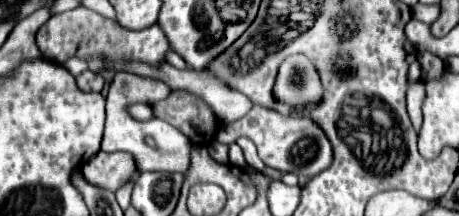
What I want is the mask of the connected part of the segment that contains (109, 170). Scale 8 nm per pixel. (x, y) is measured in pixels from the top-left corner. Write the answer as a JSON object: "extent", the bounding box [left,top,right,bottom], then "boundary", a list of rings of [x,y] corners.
{"extent":[82,152,136,192],"boundary":[[[98,152],[82,166],[82,172],[88,182],[116,192],[128,178],[136,176],[136,164],[130,154]]]}

